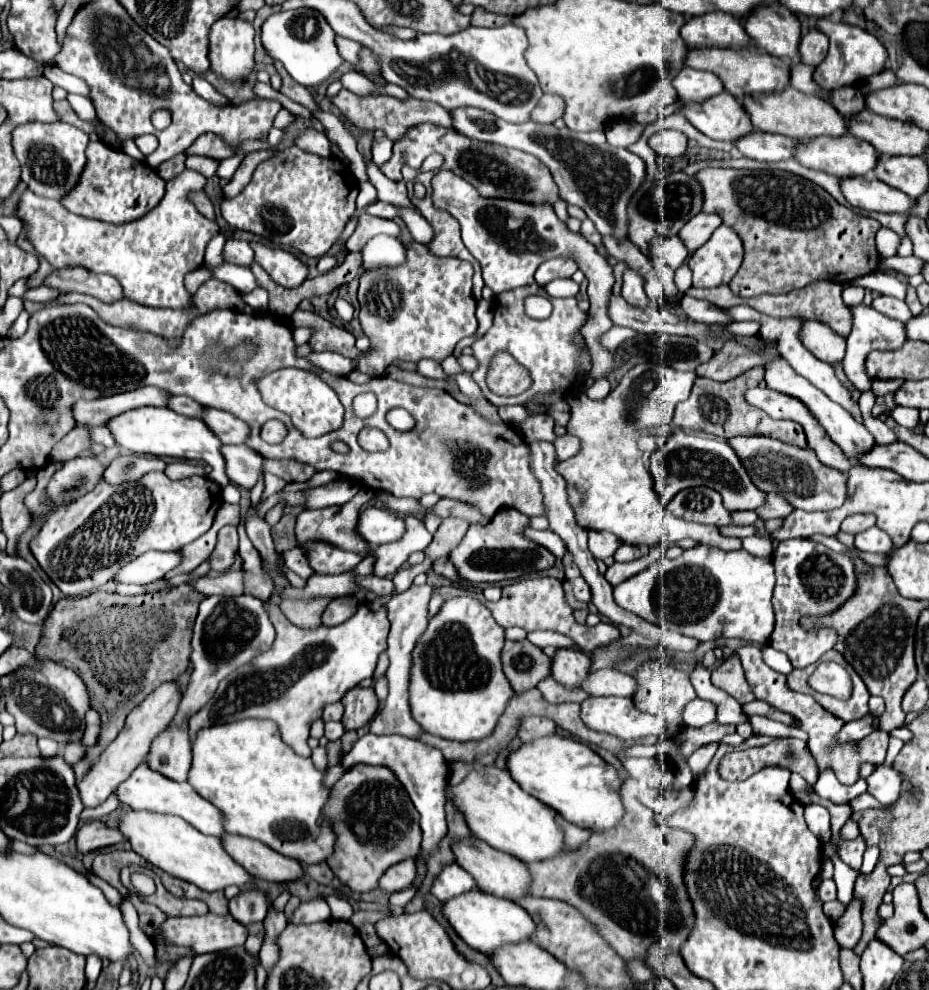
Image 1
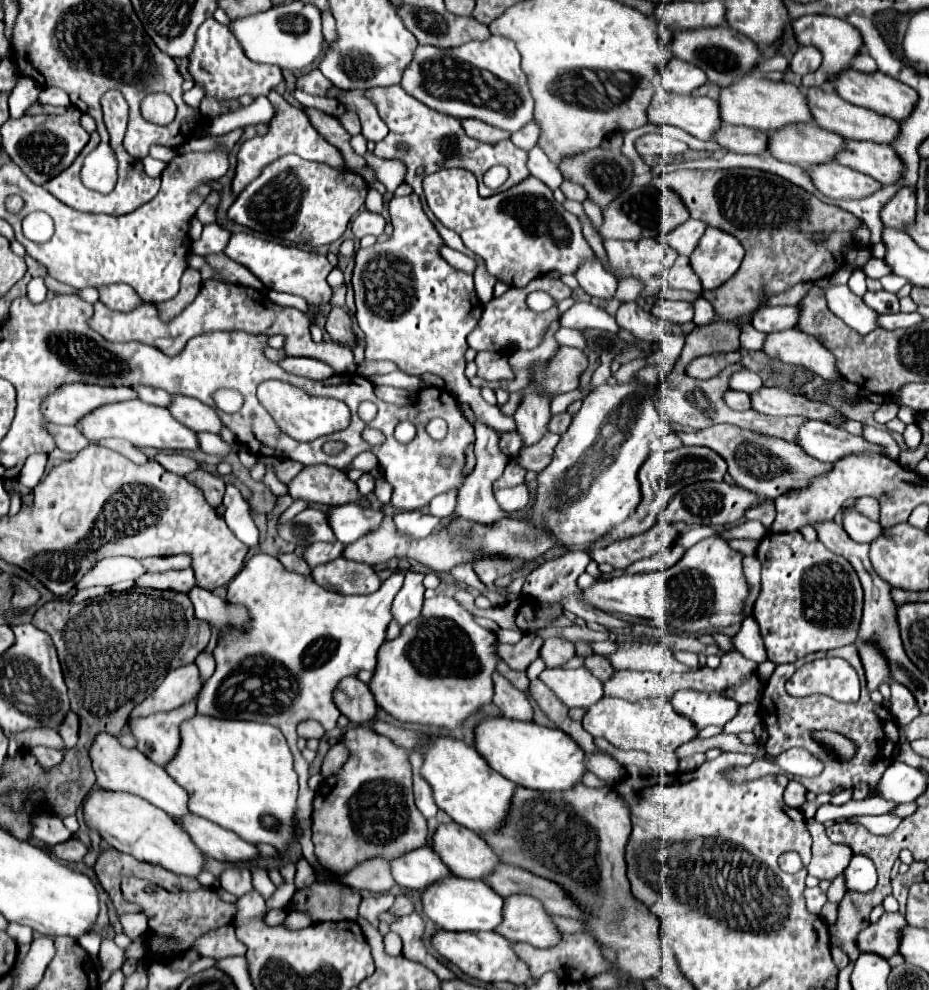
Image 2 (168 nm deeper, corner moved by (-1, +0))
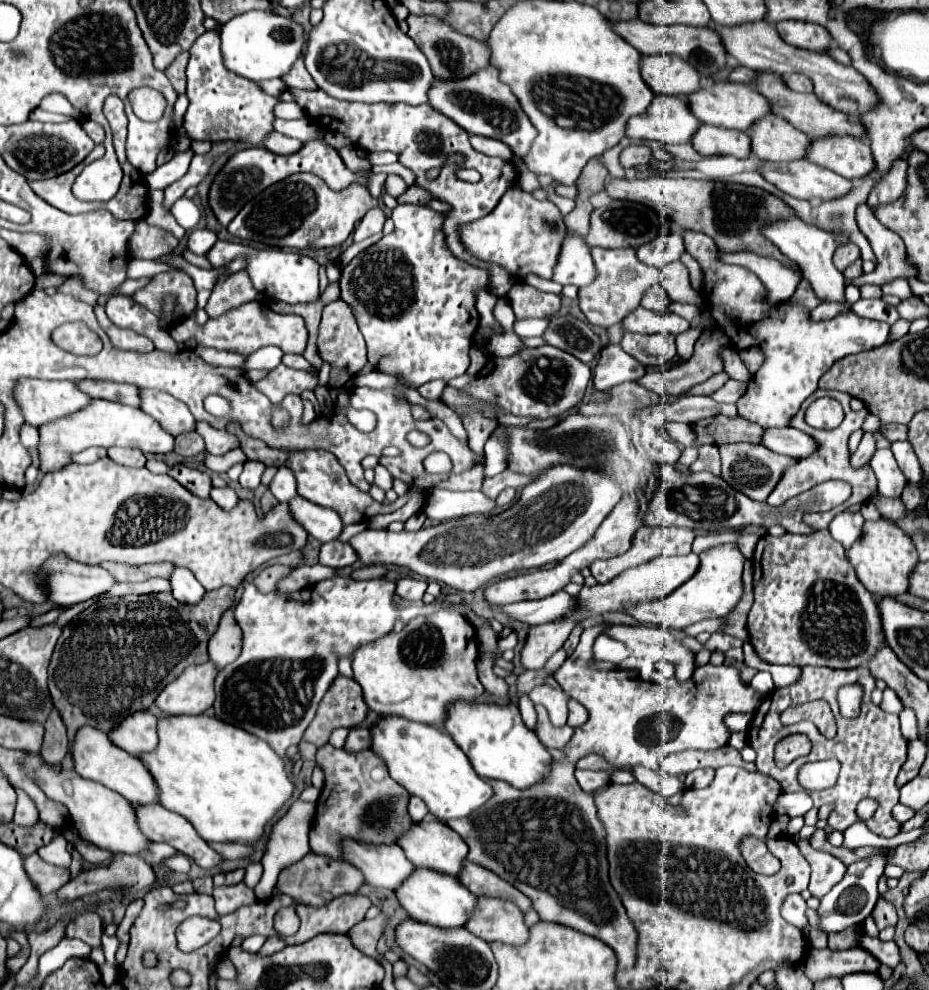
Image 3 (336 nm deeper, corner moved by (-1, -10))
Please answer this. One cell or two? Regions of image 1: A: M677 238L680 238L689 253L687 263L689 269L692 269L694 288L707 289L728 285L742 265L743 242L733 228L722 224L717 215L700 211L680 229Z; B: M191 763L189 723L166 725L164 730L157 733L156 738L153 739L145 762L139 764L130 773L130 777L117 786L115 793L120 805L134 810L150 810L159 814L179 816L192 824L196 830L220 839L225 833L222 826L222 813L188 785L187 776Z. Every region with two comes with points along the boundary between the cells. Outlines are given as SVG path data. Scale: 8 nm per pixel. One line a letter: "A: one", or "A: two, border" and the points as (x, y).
A: two, border (721, 223), (707, 240), (689, 255)
B: two, border (146, 762), (150, 768), (170, 779), (186, 781)

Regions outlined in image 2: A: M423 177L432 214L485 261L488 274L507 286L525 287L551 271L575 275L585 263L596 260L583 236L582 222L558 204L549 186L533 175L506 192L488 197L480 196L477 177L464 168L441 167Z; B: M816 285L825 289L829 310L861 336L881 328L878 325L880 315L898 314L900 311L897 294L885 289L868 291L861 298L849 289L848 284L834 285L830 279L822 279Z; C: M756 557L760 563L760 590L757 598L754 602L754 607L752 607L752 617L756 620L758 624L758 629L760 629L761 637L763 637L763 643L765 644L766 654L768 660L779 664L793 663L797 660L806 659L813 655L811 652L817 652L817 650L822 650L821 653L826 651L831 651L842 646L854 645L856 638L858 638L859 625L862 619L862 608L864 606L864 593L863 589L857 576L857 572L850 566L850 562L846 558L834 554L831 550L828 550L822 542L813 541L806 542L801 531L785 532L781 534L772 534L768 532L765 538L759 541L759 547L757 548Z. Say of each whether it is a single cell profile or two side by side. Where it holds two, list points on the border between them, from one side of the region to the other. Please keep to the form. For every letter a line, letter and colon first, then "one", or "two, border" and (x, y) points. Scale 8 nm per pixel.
A: one
B: two, border (862, 298), (870, 307), (879, 315)
C: one

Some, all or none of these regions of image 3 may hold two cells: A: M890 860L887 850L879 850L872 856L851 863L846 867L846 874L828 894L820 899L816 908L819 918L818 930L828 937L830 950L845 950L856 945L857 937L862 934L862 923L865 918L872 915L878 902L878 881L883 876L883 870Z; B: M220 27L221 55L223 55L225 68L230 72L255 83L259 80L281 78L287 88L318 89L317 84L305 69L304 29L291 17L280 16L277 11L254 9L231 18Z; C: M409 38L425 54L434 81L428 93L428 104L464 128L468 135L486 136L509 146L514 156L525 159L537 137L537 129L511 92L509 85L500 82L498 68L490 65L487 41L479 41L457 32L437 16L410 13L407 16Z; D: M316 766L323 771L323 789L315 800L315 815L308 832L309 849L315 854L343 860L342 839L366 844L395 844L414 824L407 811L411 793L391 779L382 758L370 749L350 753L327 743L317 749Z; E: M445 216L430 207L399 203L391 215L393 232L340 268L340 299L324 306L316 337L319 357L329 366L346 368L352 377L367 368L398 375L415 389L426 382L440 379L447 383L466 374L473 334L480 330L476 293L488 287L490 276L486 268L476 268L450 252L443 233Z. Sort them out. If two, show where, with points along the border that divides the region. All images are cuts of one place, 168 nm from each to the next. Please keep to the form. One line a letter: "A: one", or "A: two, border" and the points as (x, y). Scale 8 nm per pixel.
A: two, border (860, 925), (856, 924), (839, 932), (830, 933), (827, 936)
B: two, border (302, 54), (292, 66), (280, 77)
C: two, border (489, 65), (460, 79), (434, 79)
D: one
E: two, border (339, 299), (348, 306), (355, 318), (358, 330), (365, 342), (367, 364), (369, 367)

